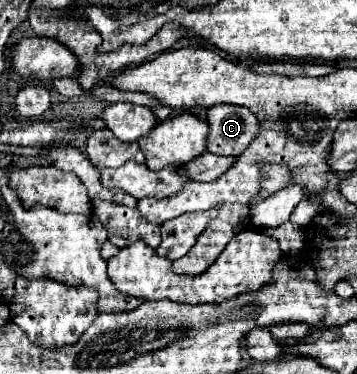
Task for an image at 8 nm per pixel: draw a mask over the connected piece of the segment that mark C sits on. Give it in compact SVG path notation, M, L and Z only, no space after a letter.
M236 105L210 107L206 121L210 125L206 151L224 157L240 157L260 131L258 119L248 109Z

